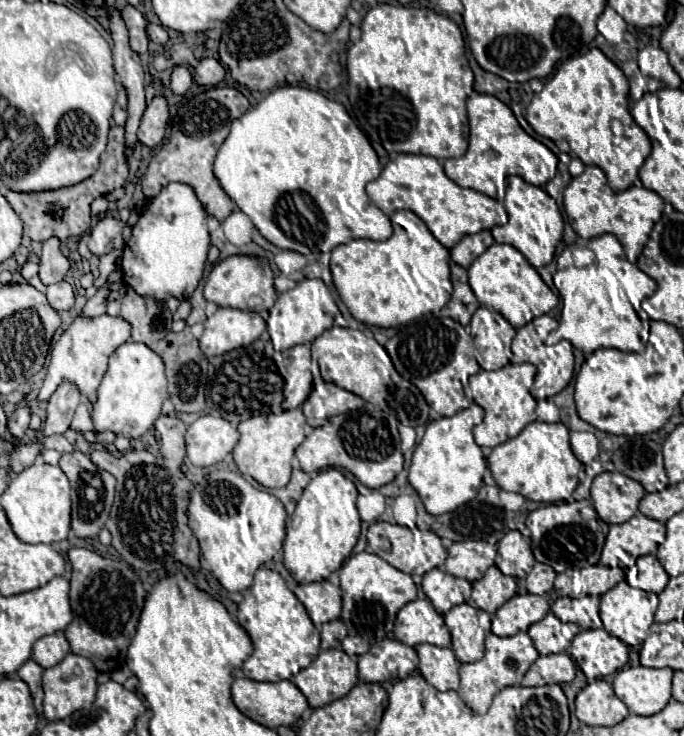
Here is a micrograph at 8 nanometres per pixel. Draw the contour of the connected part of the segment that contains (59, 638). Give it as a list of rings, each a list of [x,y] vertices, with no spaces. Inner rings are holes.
[[[63,631],[45,635],[37,639],[33,645],[33,661],[39,663],[43,669],[55,667],[57,663],[61,663],[61,659],[65,659],[67,653],[69,653],[69,641],[65,639]]]

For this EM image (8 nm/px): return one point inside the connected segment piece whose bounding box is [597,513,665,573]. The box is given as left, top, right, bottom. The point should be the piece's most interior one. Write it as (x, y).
(639, 536)

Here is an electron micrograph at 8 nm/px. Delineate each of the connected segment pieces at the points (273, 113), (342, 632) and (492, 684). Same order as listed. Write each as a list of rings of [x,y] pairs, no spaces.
[[[285,85],[283,87],[277,87],[273,89],[263,101],[259,101],[253,109],[249,109],[245,115],[241,115],[239,119],[235,119],[231,123],[231,131],[229,131],[229,137],[225,139],[225,143],[221,145],[219,153],[217,153],[217,159],[215,159],[215,169],[213,169],[215,177],[219,179],[219,185],[221,189],[237,203],[237,207],[249,215],[249,219],[253,221],[253,225],[259,229],[259,233],[271,241],[273,245],[281,247],[281,249],[291,249],[291,251],[299,251],[303,249],[303,245],[307,247],[313,247],[313,249],[321,249],[321,253],[329,253],[333,247],[341,245],[341,243],[347,243],[347,241],[353,241],[353,239],[373,239],[373,241],[387,241],[393,233],[393,227],[391,227],[391,221],[389,217],[377,209],[375,205],[371,205],[367,193],[365,193],[365,185],[373,179],[377,179],[377,175],[381,173],[381,163],[377,159],[377,153],[375,149],[371,147],[369,139],[361,133],[361,129],[355,125],[355,121],[349,117],[349,113],[345,111],[345,107],[341,103],[335,103],[327,97],[323,97],[323,94],[319,91],[309,89],[307,87],[297,85]]]
[[[335,619],[335,621],[323,623],[323,627],[321,627],[321,649],[339,649],[341,639],[345,639],[345,635],[347,635],[347,627],[343,625],[343,621]]]
[[[489,633],[485,637],[483,659],[479,659],[475,663],[461,664],[459,669],[460,687],[457,693],[469,709],[473,709],[475,713],[487,713],[495,693],[499,693],[503,687],[509,687],[509,685],[521,685],[523,675],[535,663],[537,657],[539,657],[539,653],[533,647],[533,641],[527,633],[517,633],[511,637],[497,637],[497,635]]]

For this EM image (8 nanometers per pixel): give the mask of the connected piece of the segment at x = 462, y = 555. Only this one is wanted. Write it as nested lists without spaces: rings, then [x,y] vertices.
[[[459,541],[449,547],[449,557],[445,561],[445,571],[463,577],[467,581],[477,581],[495,563],[495,545],[485,541]]]

